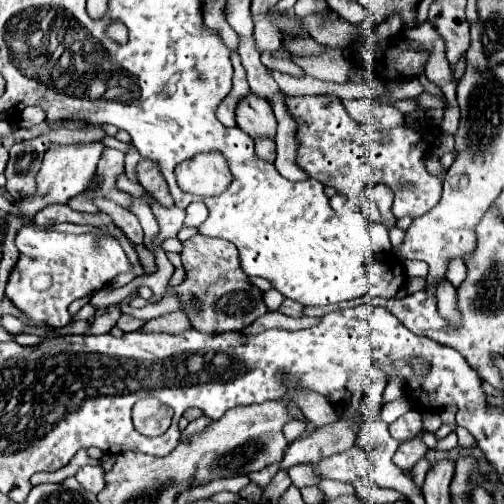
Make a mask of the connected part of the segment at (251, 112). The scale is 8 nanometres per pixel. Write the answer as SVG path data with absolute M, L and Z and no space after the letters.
M256 94L246 96L236 110L236 124L254 140L258 138L276 138L276 118L272 106Z

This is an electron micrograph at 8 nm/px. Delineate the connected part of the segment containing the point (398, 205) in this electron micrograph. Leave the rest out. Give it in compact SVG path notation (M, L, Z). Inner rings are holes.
M298 96L286 100L292 116L298 120L298 166L308 172L310 178L316 178L324 186L334 186L340 194L348 196L348 208L358 212L358 194L376 182L396 188L398 184L414 184L418 188L404 188L396 192L392 212L396 218L418 218L432 210L440 200L442 186L440 178L432 176L432 192L430 186L430 173L426 170L425 157L430 148L430 130L408 130L406 126L396 128L394 132L374 133L368 136L365 126L356 124L348 112L344 110L340 98L336 96ZM396 164L400 172L384 172L384 166Z

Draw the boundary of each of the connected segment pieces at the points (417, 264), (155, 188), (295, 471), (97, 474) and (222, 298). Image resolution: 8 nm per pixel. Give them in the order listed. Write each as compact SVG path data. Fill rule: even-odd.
M406 260L404 266L406 266L406 274L408 274L410 278L414 278L414 276L426 278L426 276L428 276L428 264L422 262L422 260Z
M140 160L136 170L138 170L140 184L158 200L158 204L162 204L164 208L172 208L174 202L168 192L168 184L162 180L158 166L154 166L150 160Z
M292 466L288 470L292 484L302 490L306 486L318 486L320 484L320 474L316 474L316 466Z
M82 466L76 472L76 480L80 482L80 486L84 486L84 490L98 494L104 488L104 470L96 466Z
M196 234L182 244L182 264L186 270L184 284L176 286L172 292L184 300L184 310L194 324L196 330L204 334L218 334L230 330L244 330L256 318L268 312L264 304L264 292L258 286L252 286L248 276L240 266L238 250L232 242L220 238L208 238L204 234ZM192 298L202 302L202 310L198 314L192 312Z

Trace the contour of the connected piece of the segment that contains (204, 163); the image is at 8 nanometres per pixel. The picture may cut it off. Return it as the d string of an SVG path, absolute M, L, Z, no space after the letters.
M196 154L188 162L176 166L176 180L184 192L192 194L222 194L232 182L228 162L222 154Z

